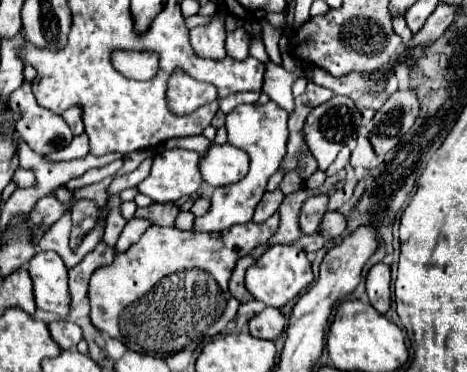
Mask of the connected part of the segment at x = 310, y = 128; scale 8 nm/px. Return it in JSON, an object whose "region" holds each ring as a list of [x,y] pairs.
{"region":[[[334,95],[330,101],[314,107],[304,123],[304,137],[306,137],[306,145],[312,151],[312,155],[318,161],[318,169],[326,171],[326,167],[336,159],[338,151],[344,145],[344,139],[350,139],[356,135],[356,129],[360,125],[360,111],[356,109],[354,101],[350,97],[342,97],[342,95]]]}

